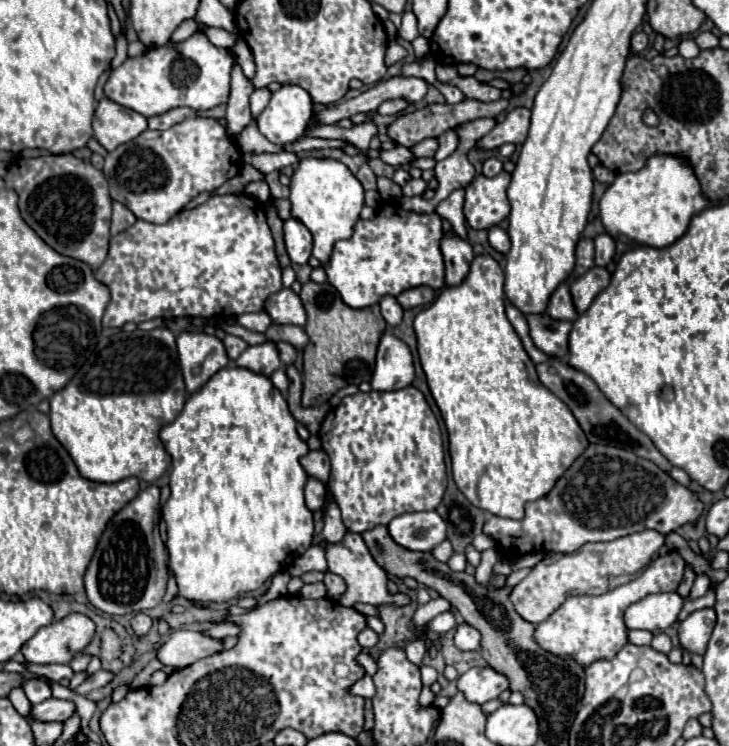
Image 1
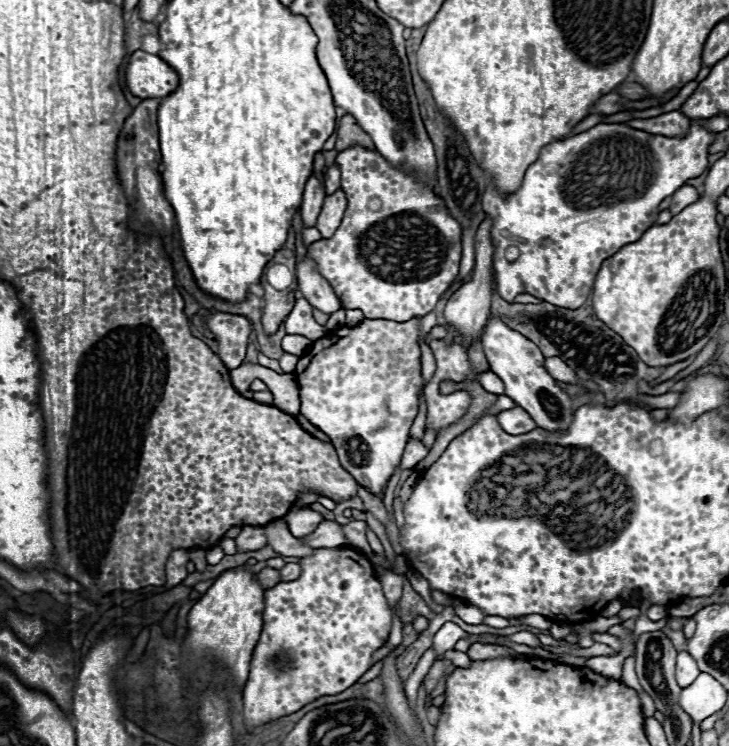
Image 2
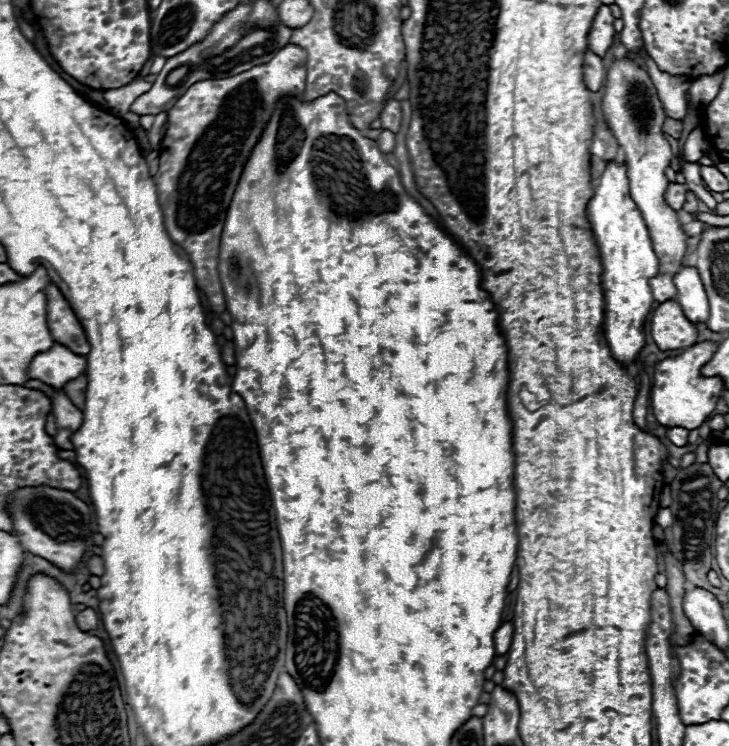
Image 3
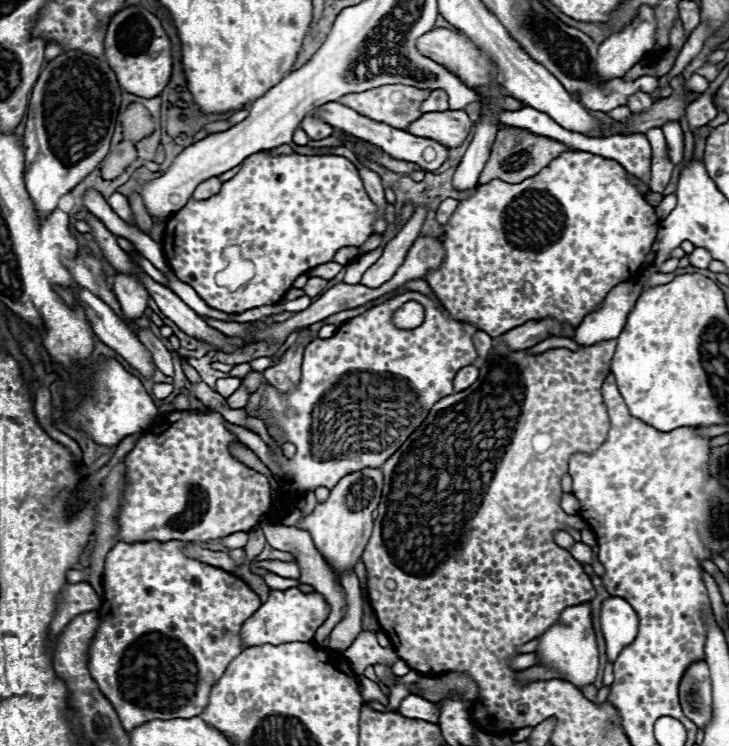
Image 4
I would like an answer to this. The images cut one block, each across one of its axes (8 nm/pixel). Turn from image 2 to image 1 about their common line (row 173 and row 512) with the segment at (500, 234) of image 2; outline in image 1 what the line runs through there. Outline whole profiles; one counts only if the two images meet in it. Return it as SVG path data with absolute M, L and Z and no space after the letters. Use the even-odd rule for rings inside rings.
M590 444L584 450L584 454L578 456L578 460L566 470L566 474L556 482L556 486L544 498L526 504L526 516L522 520L492 516L486 522L484 532L496 540L498 548L508 558L518 558L534 552L570 554L582 548L586 542L608 542L646 528L658 530L660 534L670 534L684 524L696 522L702 512L704 512L704 504L700 502L700 498L688 486L674 482L654 462L638 458L636 454L630 454L630 450L622 450L616 446Z

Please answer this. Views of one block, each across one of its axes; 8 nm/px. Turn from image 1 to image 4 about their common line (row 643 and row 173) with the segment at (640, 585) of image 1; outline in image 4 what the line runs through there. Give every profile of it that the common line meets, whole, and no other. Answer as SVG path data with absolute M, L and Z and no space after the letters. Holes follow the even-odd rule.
M566 150L558 158L554 158L554 162L550 162L550 166L546 166L546 170L540 170L534 178L528 178L520 184L506 184L502 180L492 180L488 184L480 184L468 200L462 200L458 204L456 212L450 216L448 224L444 224L444 228L446 228L446 240L444 240L446 258L438 270L434 270L426 276L426 282L430 284L430 288L436 292L440 302L446 306L446 310L454 318L466 320L466 322L478 326L480 330L484 330L492 338L502 336L506 330L512 330L514 326L522 326L530 320L542 320L542 318L552 318L552 320L558 320L564 324L578 326L586 314L590 314L592 310L598 308L598 304L606 298L606 294L616 284L630 280L640 270L646 254L650 252L650 246L654 244L658 226L660 226L660 220L656 216L654 206L650 206L644 200L644 196L638 194L636 186L630 182L630 176L626 174L626 170L618 162L612 162L604 156L582 152L582 150ZM526 282L532 284L530 296L522 294L522 288Z

